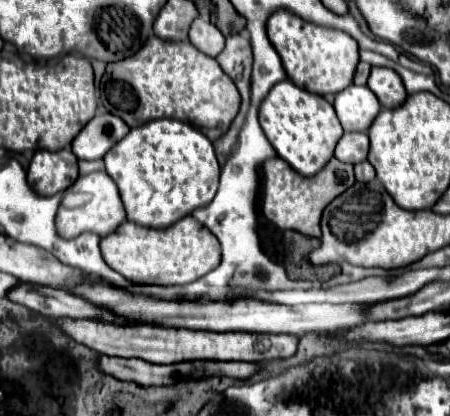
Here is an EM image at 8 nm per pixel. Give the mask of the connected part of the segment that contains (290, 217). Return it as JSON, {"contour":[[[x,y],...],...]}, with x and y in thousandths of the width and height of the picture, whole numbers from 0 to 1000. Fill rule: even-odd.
{"contour":[[[600,380],[582,397],[584,411],[584,486],[582,510],[587,519],[613,538],[622,553],[658,553],[676,567],[711,572],[711,524],[720,500],[756,471],[773,447],[787,442],[787,413],[778,394],[764,394],[747,380],[738,380],[702,423],[667,423],[653,404],[640,399],[627,380]]]}

